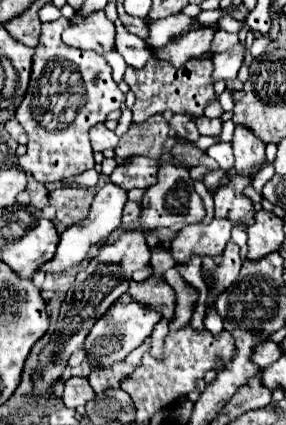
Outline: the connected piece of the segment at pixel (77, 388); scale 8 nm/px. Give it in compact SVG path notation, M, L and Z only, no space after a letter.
M68 377L64 381L66 389L64 389L64 395L62 395L62 401L66 407L80 407L80 405L86 405L86 401L90 401L94 397L94 391L88 383L86 377Z

